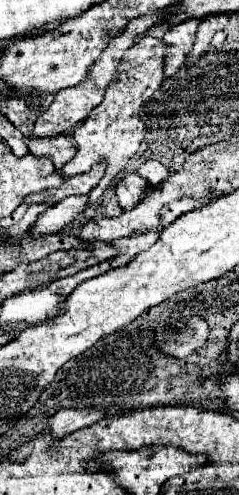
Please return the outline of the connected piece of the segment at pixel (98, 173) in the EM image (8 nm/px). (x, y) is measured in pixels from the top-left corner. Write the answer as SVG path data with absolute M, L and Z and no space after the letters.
M100 162L100 164L96 164L90 172L78 174L78 176L76 176L76 194L88 194L94 186L98 186L100 178L104 176L104 170L106 170L106 164Z

